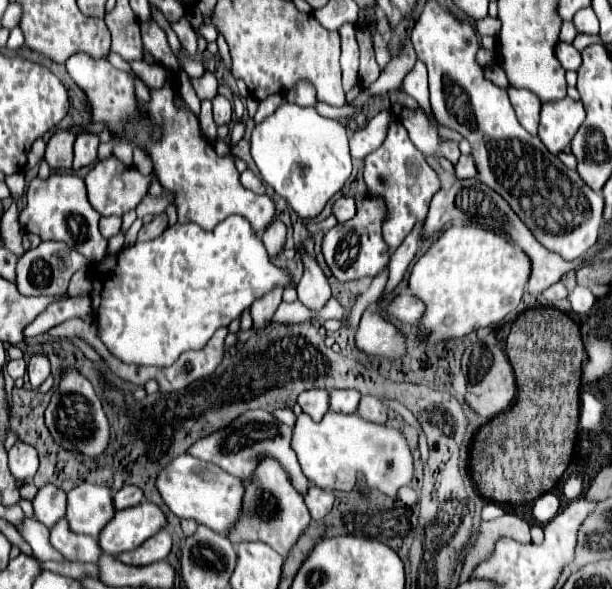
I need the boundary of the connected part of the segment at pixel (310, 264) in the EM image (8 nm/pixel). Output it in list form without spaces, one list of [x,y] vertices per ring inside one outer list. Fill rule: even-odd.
[[[299,247],[297,253],[299,253],[301,263],[303,263],[303,277],[297,283],[299,301],[303,305],[307,305],[309,309],[319,309],[331,297],[331,287],[327,283],[327,277],[323,275],[319,263],[303,247]]]

